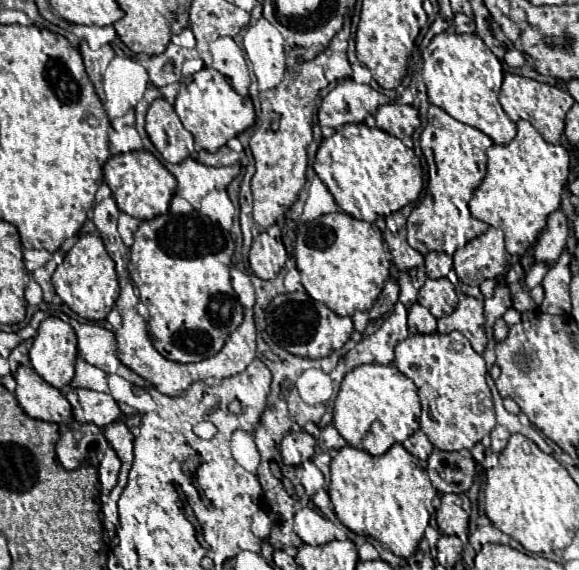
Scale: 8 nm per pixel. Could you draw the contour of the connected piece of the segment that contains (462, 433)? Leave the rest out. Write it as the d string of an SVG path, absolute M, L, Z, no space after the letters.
M412 334L396 346L394 364L416 384L420 400L430 408L434 422L422 422L420 426L434 448L446 452L470 450L496 426L492 396L486 384L486 362L472 350L464 334Z

